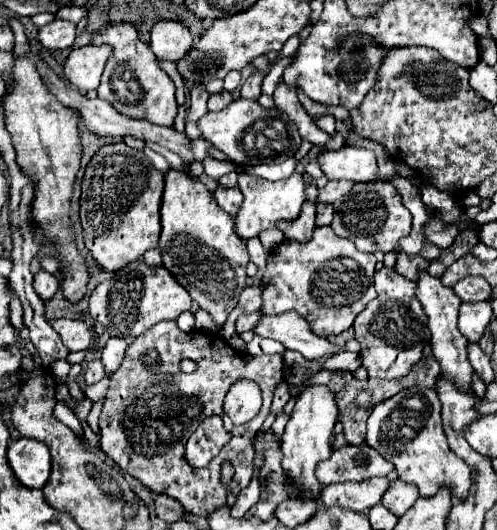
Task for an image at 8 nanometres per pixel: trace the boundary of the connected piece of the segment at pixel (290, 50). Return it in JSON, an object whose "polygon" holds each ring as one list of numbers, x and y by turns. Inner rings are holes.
{"polygon":[[296,34,292,37,290,37,285,42,284,49,282,49,280,51,280,54,277,57,277,59,270,61,270,67,275,66,276,62,278,62,279,60,281,60,284,57,292,57,295,55,295,53,297,52,298,46,299,46,299,41,300,41,300,39,297,37,300,37,300,35]]}

